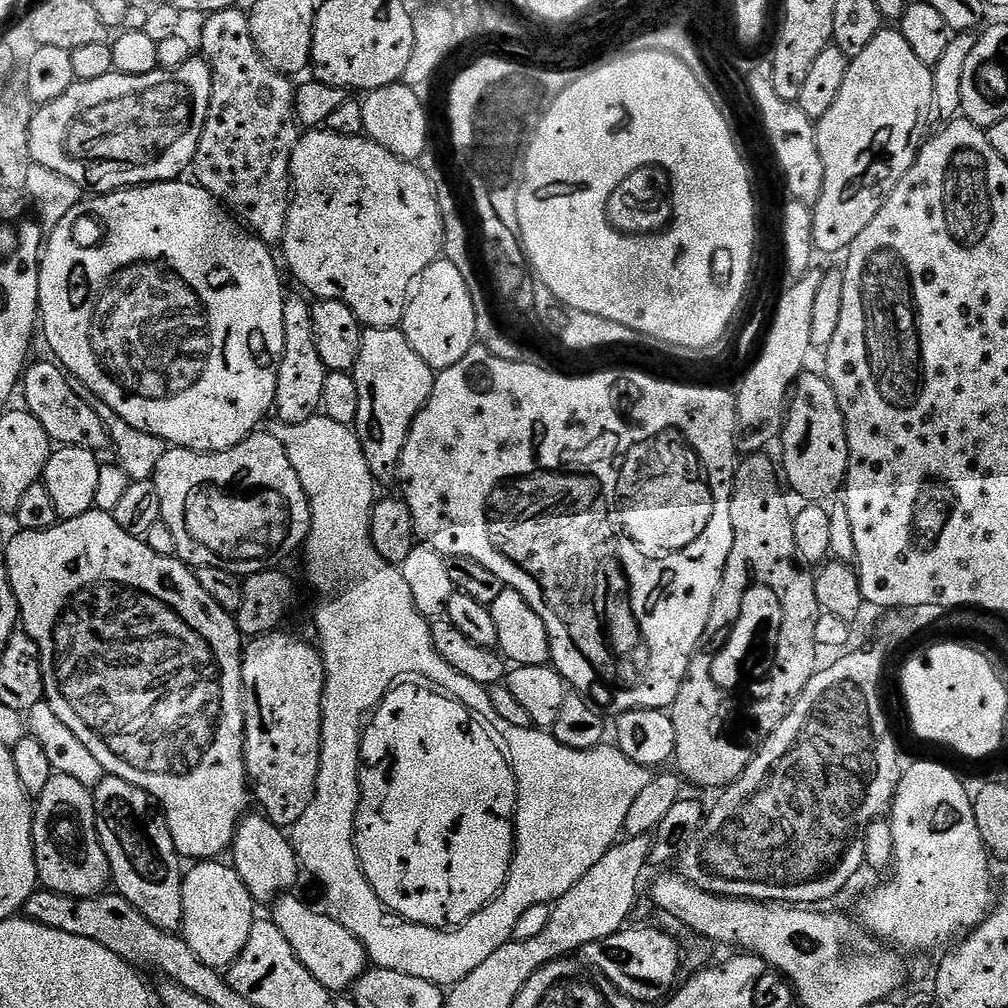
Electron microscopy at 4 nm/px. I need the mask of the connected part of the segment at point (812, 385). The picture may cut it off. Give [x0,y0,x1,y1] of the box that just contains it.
[780,371,849,502]

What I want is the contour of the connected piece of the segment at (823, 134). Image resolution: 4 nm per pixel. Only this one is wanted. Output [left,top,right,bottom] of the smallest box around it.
[811,30,932,253]

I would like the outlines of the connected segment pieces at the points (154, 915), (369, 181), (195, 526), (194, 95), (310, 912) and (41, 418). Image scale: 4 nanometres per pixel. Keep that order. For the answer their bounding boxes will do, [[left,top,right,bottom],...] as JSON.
[[92,774,184,933],[282,130,444,328],[155,430,312,578],[29,58,212,194],[270,894,369,994],[22,360,110,454]]

